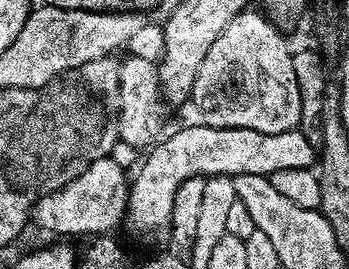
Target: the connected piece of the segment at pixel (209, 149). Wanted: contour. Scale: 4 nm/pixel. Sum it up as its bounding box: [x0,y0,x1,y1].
[126,123,301,248]

